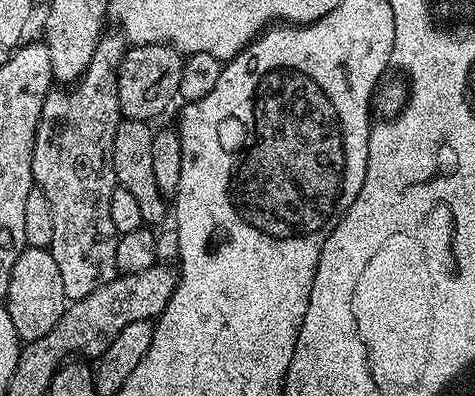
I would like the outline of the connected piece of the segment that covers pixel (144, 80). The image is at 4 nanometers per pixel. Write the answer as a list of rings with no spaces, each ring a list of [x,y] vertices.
[[[138,43],[130,46],[117,70],[117,96],[122,116],[127,119],[153,121],[156,115],[163,114],[172,105],[173,99],[178,98],[179,77],[183,75],[184,64],[182,52],[170,47],[168,43]]]

